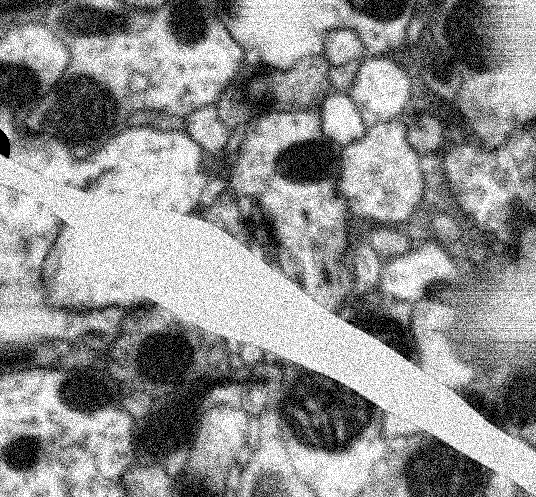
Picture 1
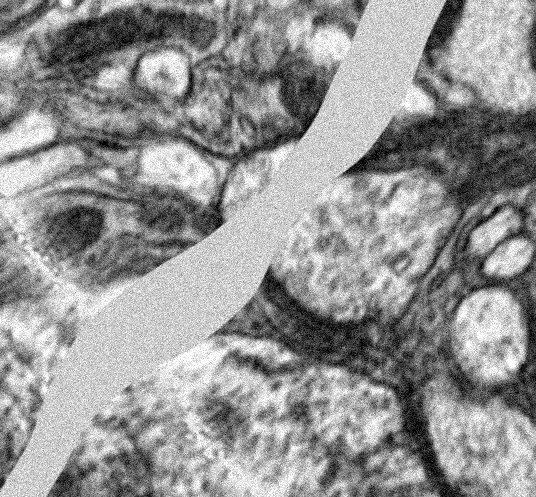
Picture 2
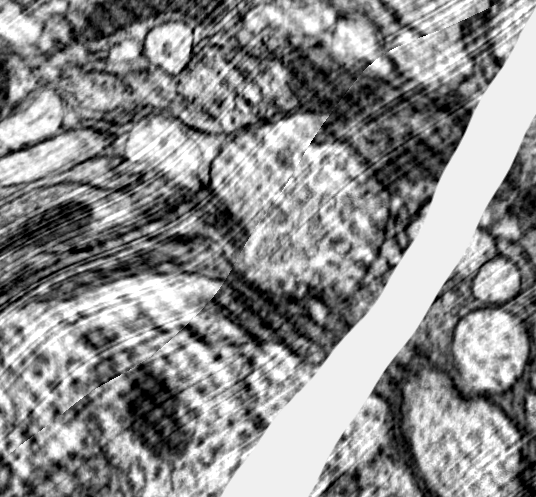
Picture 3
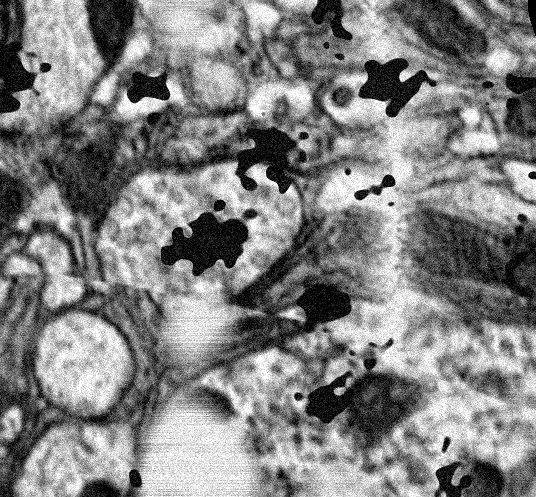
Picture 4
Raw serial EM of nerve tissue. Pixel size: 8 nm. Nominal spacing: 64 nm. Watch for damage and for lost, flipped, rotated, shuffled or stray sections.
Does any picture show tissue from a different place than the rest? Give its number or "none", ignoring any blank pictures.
1

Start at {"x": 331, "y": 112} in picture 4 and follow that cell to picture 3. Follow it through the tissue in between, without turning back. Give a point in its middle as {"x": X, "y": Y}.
{"x": 172, "y": 45}

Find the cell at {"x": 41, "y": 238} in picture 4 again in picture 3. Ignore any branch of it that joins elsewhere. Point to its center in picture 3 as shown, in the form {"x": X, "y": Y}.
{"x": 477, "y": 246}

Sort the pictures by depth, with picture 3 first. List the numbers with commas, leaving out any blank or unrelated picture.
3, 2, 4

